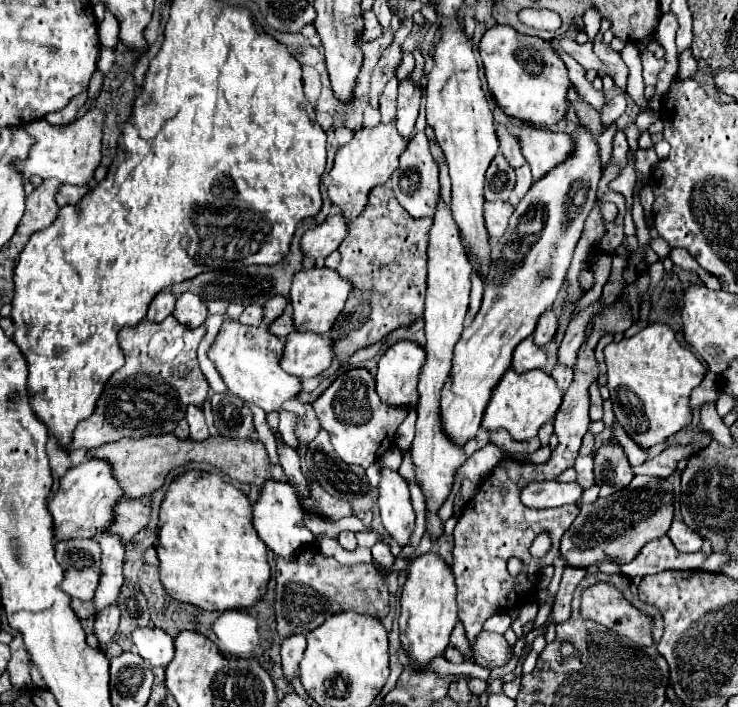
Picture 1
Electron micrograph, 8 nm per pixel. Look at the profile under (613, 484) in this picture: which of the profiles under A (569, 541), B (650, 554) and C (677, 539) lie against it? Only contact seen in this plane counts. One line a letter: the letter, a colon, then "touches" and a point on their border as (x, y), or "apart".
A: touches (619, 490)
B: apart
C: apart

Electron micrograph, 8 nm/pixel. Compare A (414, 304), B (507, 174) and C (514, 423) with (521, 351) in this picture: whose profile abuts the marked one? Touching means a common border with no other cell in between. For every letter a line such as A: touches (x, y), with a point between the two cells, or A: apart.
A: apart
B: apart
C: touches (524, 371)

